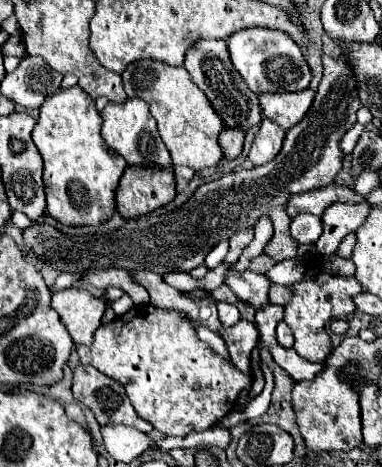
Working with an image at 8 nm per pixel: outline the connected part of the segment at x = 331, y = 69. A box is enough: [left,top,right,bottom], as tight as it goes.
[23,55,361,275]

